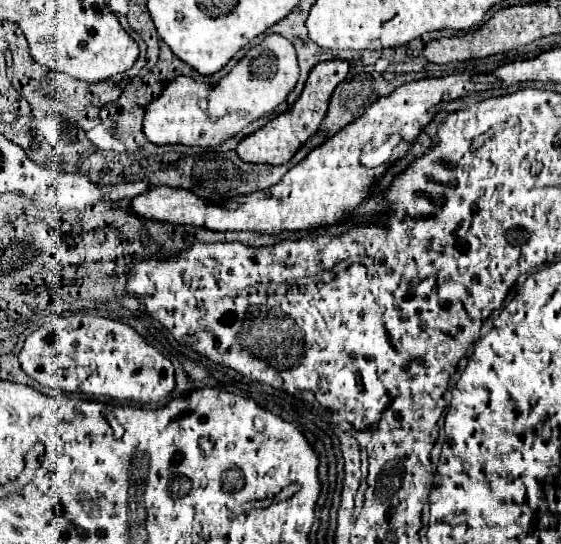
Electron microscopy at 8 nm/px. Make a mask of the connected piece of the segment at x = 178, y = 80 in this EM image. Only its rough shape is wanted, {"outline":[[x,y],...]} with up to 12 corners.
{"outline":[[268,34],[198,108],[176,76],[146,106],[152,144],[218,146],[298,82],[296,50]]}

